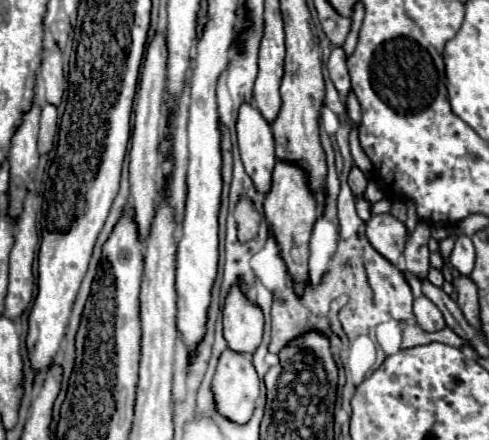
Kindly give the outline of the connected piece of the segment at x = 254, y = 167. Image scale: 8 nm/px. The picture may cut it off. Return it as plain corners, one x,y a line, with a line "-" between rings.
243,103
239,107
237,139
247,175
253,179
255,187
265,193
265,189
269,189
269,177
273,173
277,155
273,147
271,125
253,107
253,103

